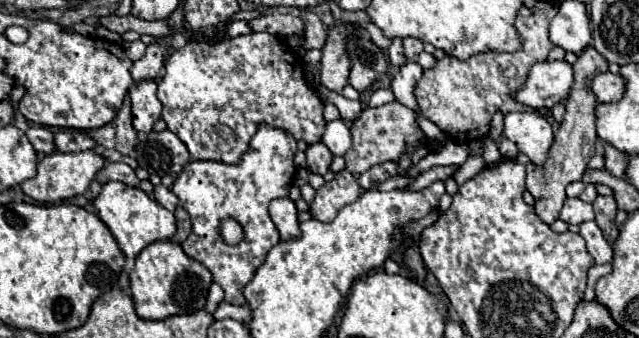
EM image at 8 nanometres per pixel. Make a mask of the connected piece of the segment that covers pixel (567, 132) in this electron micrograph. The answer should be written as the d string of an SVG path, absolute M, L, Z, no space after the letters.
M588 46L576 60L576 64L572 66L574 68L574 84L572 84L572 90L570 90L570 96L566 100L566 114L562 118L562 124L560 124L560 130L554 138L554 144L550 148L550 154L548 154L548 160L542 164L542 166L536 166L534 162L530 162L530 158L526 154L518 154L516 160L526 164L528 168L528 174L526 174L526 190L534 196L534 210L538 214L538 218L544 222L544 224L552 224L560 210L562 210L562 204L566 200L566 192L564 188L574 182L574 180L582 180L586 168L588 168L588 160L594 152L594 146L596 146L596 128L594 128L594 104L596 104L596 96L590 92L590 80L596 76L596 74L602 74L608 70L608 64L606 60L602 60L602 56L598 56L598 52L594 52L592 46Z

